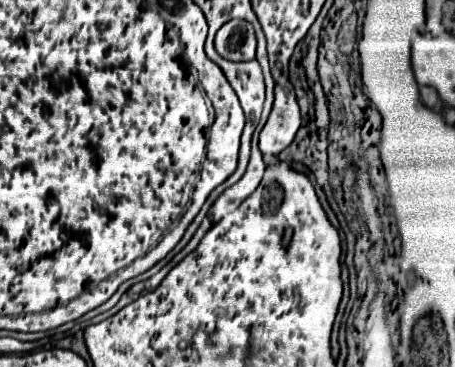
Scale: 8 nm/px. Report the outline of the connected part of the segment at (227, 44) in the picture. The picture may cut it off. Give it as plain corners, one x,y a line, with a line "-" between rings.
232,19
222,29
218,29
214,47
220,57
230,61
252,61
256,53
254,29
244,19

